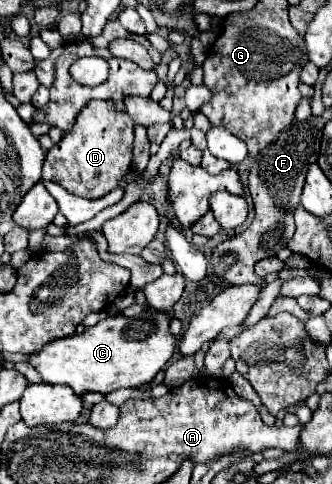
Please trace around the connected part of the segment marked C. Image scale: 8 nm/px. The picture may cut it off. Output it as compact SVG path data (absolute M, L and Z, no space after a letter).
M162 310L156 314L144 314L144 320L138 316L106 318L86 328L84 334L50 342L42 352L32 354L30 364L40 372L44 382L66 384L78 394L86 390L108 394L118 388L140 388L150 384L176 352L176 336L170 332L172 316Z

